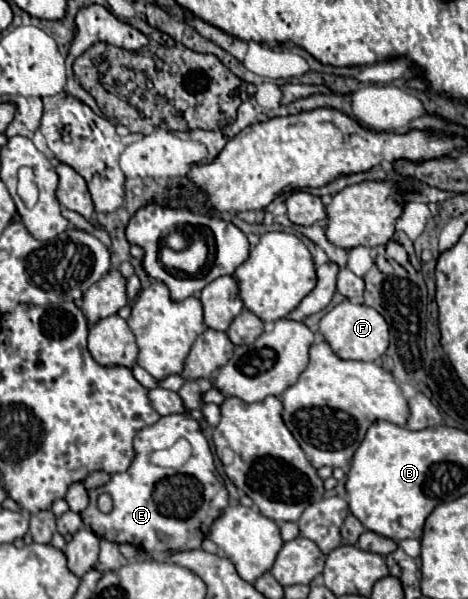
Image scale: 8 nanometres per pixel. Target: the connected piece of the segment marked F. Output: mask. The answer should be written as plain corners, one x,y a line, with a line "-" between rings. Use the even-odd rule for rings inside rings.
349,300
337,304
319,322
319,332
325,336
329,346
339,358
345,360
379,360
389,348
389,326
385,318
369,306
353,304

